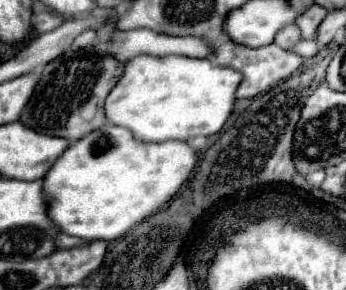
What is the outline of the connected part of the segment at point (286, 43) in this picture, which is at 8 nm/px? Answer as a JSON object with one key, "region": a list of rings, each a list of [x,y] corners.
{"region":[[[286,24],[286,26],[276,34],[274,44],[290,50],[298,40],[300,40],[300,30],[298,30],[298,26],[296,26],[296,24]]]}

